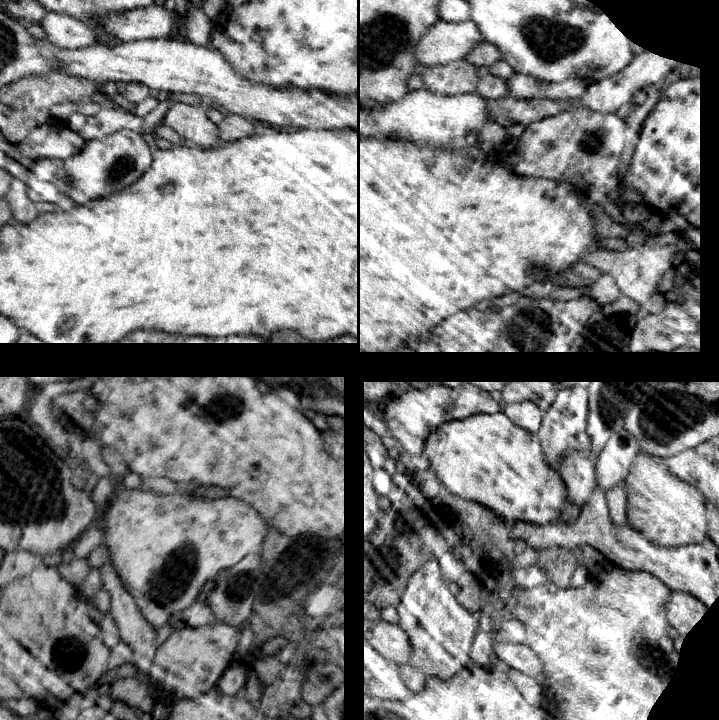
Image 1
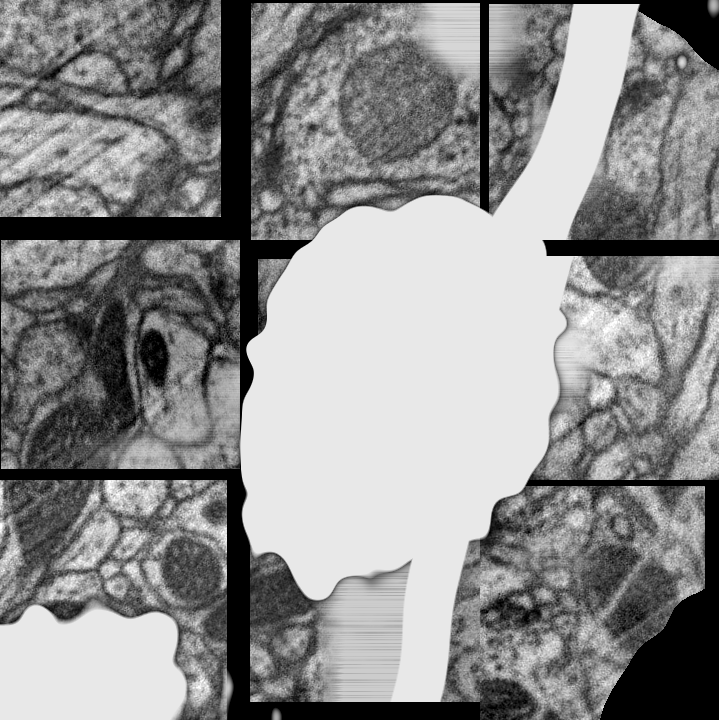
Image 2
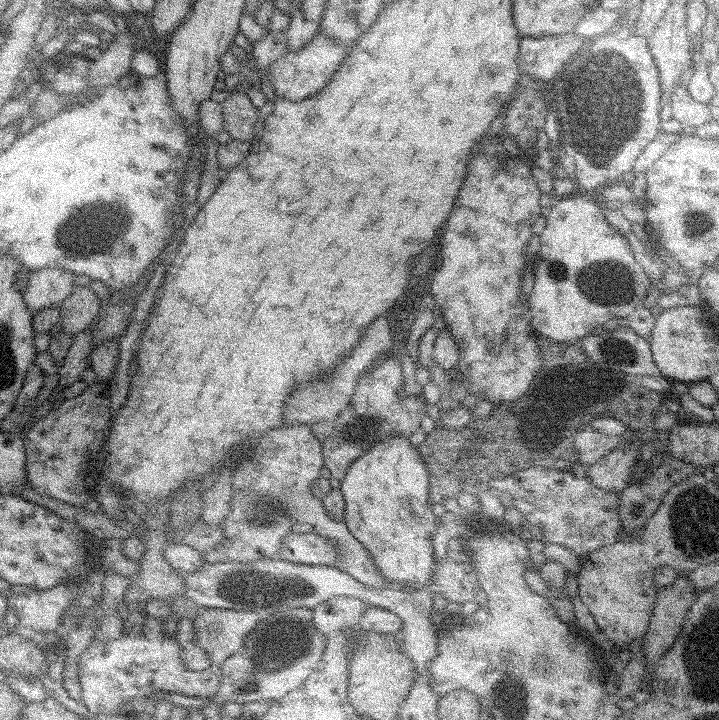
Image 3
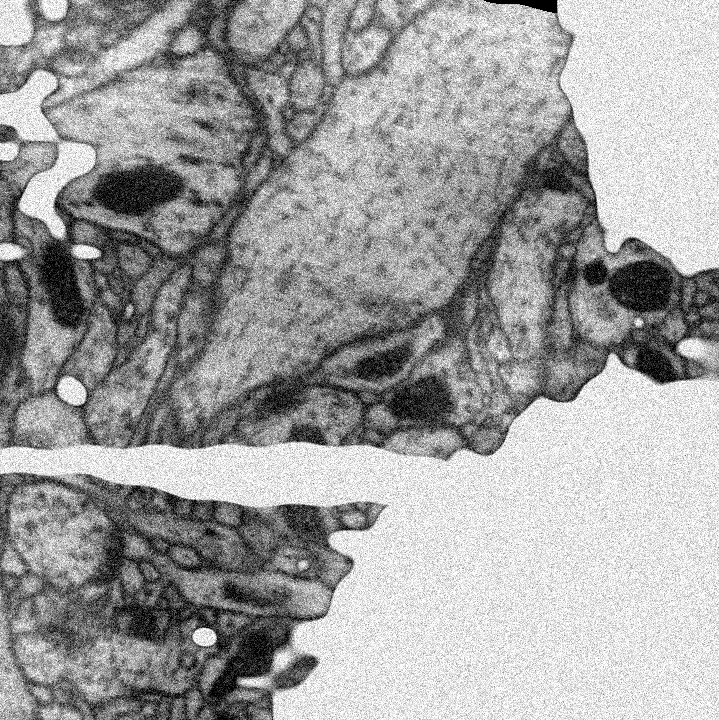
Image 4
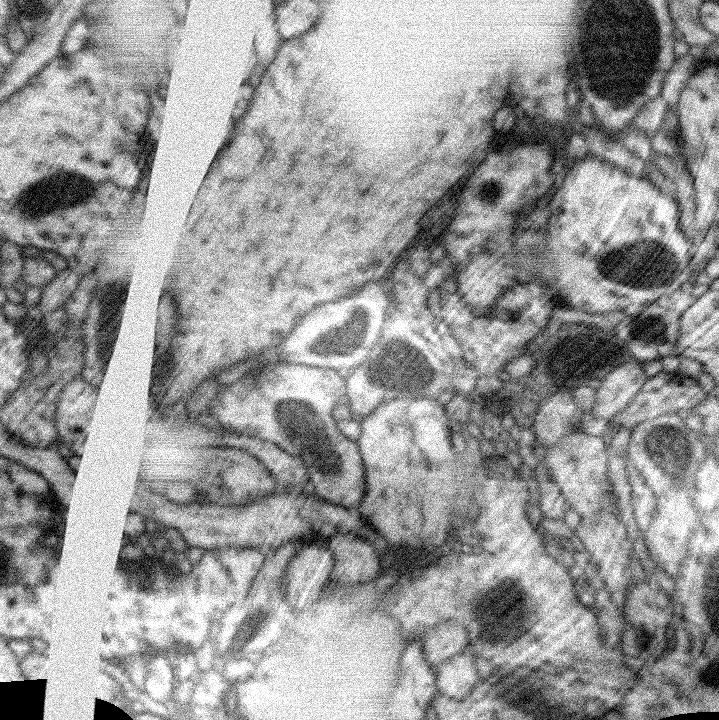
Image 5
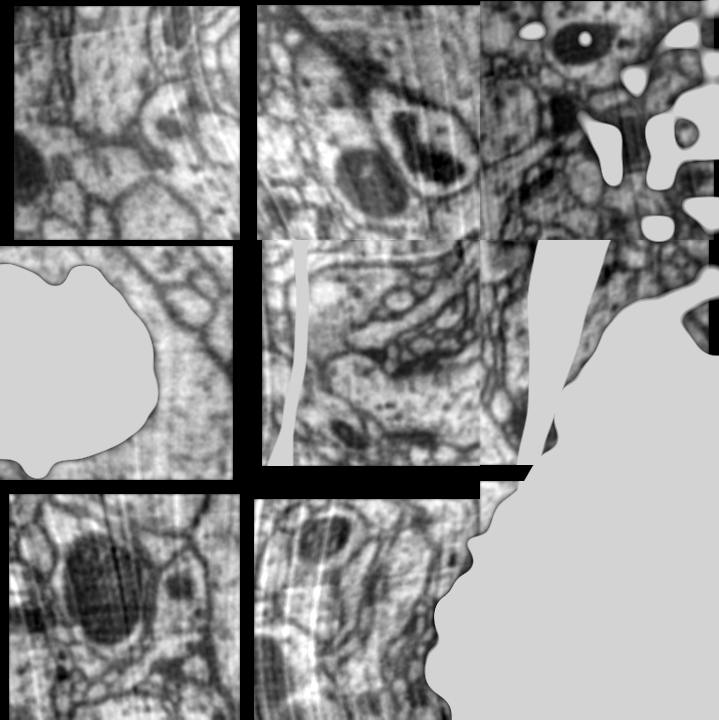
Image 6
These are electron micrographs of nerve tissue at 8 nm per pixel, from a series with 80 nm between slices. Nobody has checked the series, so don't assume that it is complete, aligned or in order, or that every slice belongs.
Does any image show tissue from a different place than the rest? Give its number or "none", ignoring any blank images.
2

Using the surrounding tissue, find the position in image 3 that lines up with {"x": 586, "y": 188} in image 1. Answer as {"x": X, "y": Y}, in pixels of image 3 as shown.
{"x": 89, "y": 489}

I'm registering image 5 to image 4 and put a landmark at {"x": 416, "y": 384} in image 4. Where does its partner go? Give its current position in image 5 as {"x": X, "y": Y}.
{"x": 381, "y": 353}

